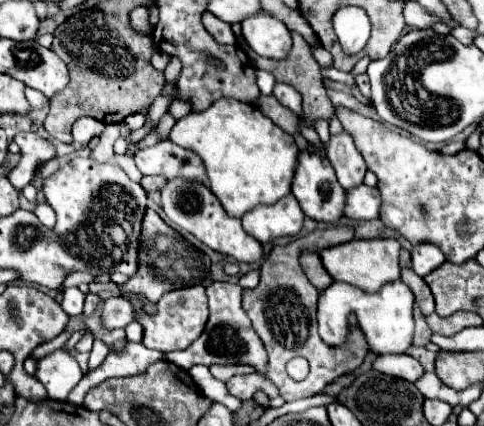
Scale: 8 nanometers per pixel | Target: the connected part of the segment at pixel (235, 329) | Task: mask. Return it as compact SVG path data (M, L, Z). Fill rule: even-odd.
M211 283L207 287L209 297L209 321L205 325L203 335L193 341L185 351L171 351L165 353L165 359L175 363L181 369L191 369L193 365L237 365L245 363L257 369L257 373L265 373L265 347L261 345L261 339L251 327L249 317L243 313L241 307L241 287L231 283Z

